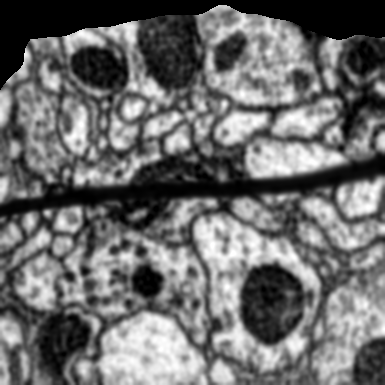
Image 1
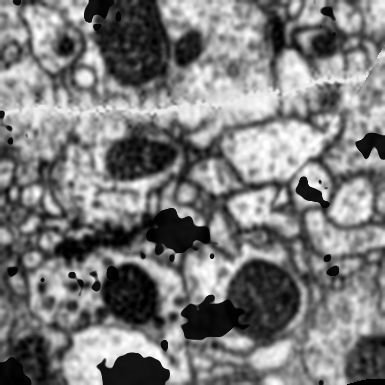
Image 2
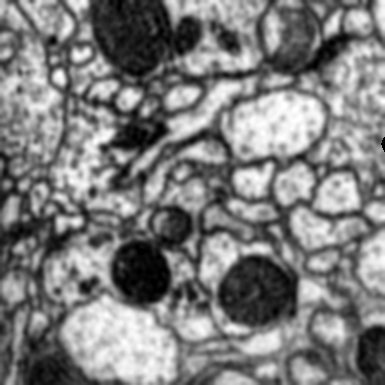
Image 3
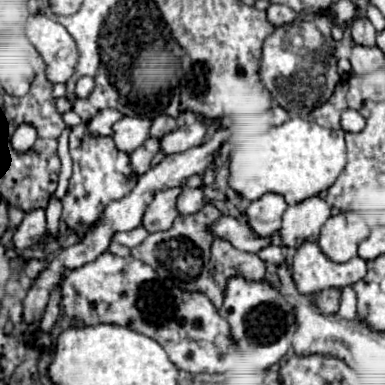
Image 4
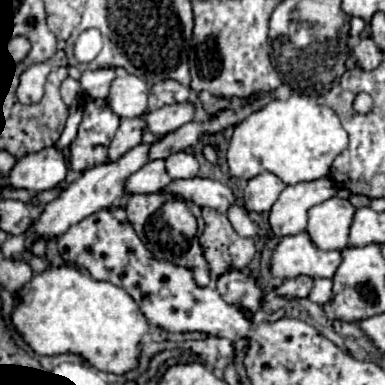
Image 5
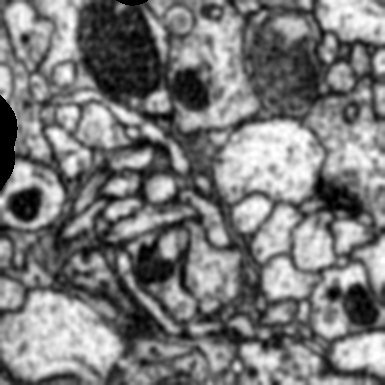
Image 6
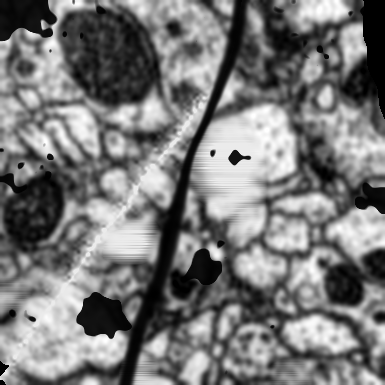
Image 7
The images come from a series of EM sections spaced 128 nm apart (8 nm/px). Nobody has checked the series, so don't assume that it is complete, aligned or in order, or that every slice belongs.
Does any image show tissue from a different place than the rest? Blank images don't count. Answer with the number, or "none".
none

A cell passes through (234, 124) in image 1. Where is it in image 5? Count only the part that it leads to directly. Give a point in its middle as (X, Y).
(162, 122)

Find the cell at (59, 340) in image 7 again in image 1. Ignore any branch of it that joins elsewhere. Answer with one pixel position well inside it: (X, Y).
(141, 358)

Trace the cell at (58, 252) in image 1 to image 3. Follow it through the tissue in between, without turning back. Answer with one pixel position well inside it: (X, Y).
(24, 246)

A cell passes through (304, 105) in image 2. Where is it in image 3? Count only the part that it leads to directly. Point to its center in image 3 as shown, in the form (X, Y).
(276, 79)

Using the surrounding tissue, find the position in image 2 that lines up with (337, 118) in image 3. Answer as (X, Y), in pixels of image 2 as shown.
(352, 134)

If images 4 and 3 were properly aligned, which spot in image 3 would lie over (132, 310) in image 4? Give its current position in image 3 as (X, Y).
(120, 281)

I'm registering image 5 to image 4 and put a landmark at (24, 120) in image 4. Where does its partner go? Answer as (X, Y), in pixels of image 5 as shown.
(34, 66)

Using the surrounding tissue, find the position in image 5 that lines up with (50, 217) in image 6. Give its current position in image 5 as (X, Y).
(63, 186)

